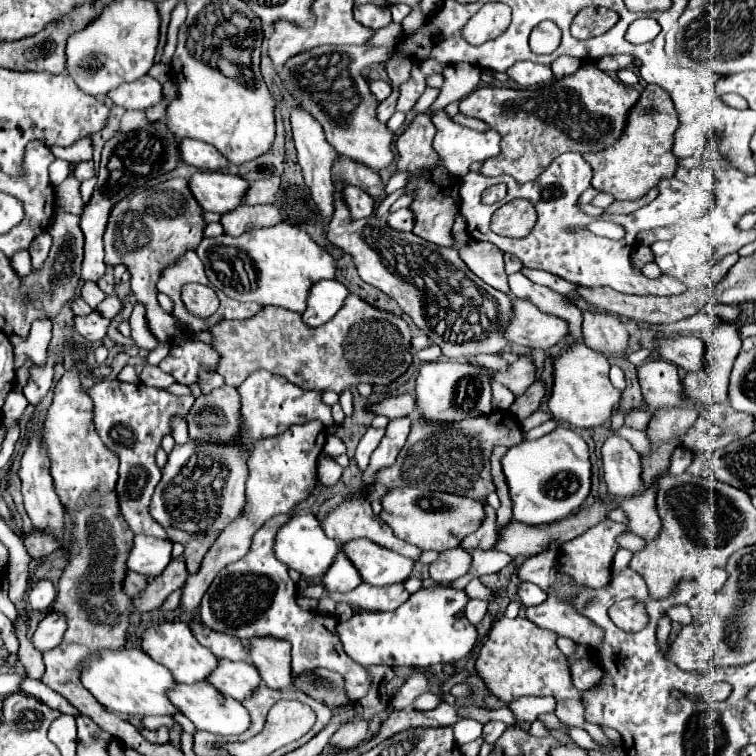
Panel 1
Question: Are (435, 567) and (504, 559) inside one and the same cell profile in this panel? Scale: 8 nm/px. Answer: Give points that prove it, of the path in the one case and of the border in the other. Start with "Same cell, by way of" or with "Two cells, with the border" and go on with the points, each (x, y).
Two cells, with the border (450, 586), (455, 580), (468, 574), (473, 562), (468, 551)

